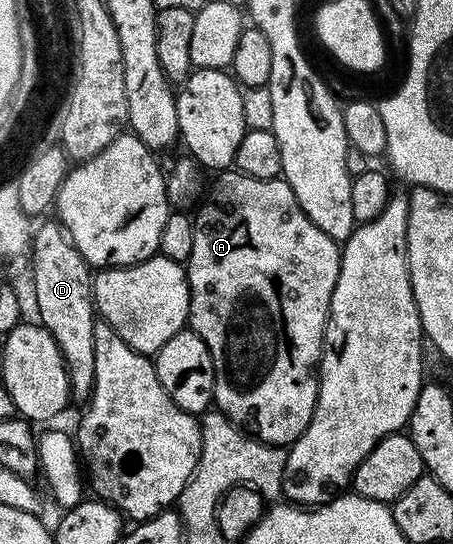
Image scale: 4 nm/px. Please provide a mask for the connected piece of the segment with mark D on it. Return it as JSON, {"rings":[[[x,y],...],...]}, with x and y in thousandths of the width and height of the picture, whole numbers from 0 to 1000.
{"rings":[[[126,406],[82,412],[62,474],[66,491],[75,496],[82,592],[99,601],[106,612],[115,612],[115,619],[128,629],[128,640],[146,665],[157,735],[166,743],[188,743],[208,719],[212,693],[212,566],[203,493],[166,458],[146,419]]]}

